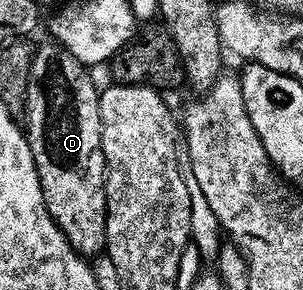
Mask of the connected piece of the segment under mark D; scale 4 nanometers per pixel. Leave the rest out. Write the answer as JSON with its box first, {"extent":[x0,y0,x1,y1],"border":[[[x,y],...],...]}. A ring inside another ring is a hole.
{"extent":[24,42,106,258],"border":[[[57,42],[49,43],[36,48],[30,61],[30,81],[26,84],[25,111],[25,115],[30,116],[30,125],[25,125],[24,128],[26,141],[30,143],[32,158],[40,178],[40,190],[44,198],[44,206],[48,210],[48,214],[54,219],[56,226],[64,234],[64,238],[68,238],[68,242],[76,249],[79,256],[91,258],[90,256],[95,255],[94,257],[97,257],[106,247],[106,159],[102,149],[102,127],[100,126],[100,106],[98,105],[100,88],[99,85],[94,85],[93,78],[86,73],[89,72],[87,65],[81,64],[76,58],[72,58],[72,54],[68,54],[68,50],[64,50]]]}

